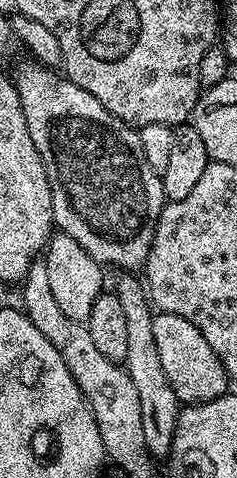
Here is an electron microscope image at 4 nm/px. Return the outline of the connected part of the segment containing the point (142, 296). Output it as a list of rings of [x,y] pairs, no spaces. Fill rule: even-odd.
[[[122,273],[118,279],[116,294],[120,305],[124,308],[124,317],[128,328],[128,353],[124,364],[126,372],[136,384],[136,394],[140,397],[140,414],[144,441],[148,444],[148,453],[155,461],[162,461],[170,454],[172,437],[176,433],[176,421],[180,404],[176,393],[172,393],[172,385],[168,385],[168,376],[160,365],[160,353],[156,353],[156,341],[152,338],[152,304],[143,280],[137,274]]]

